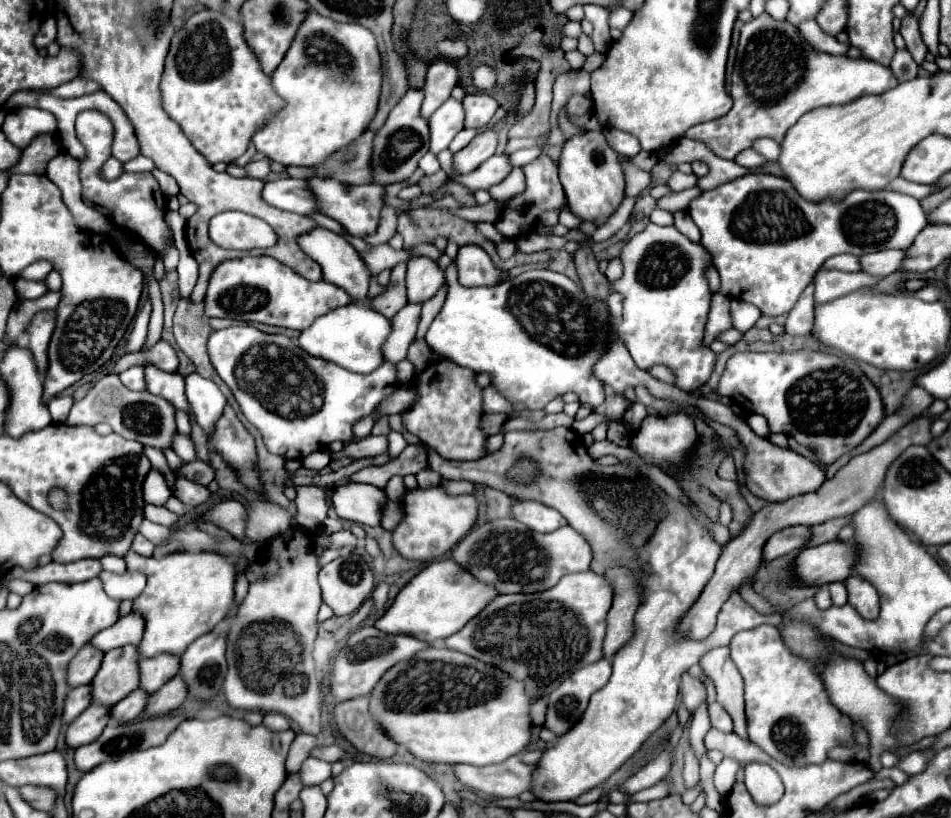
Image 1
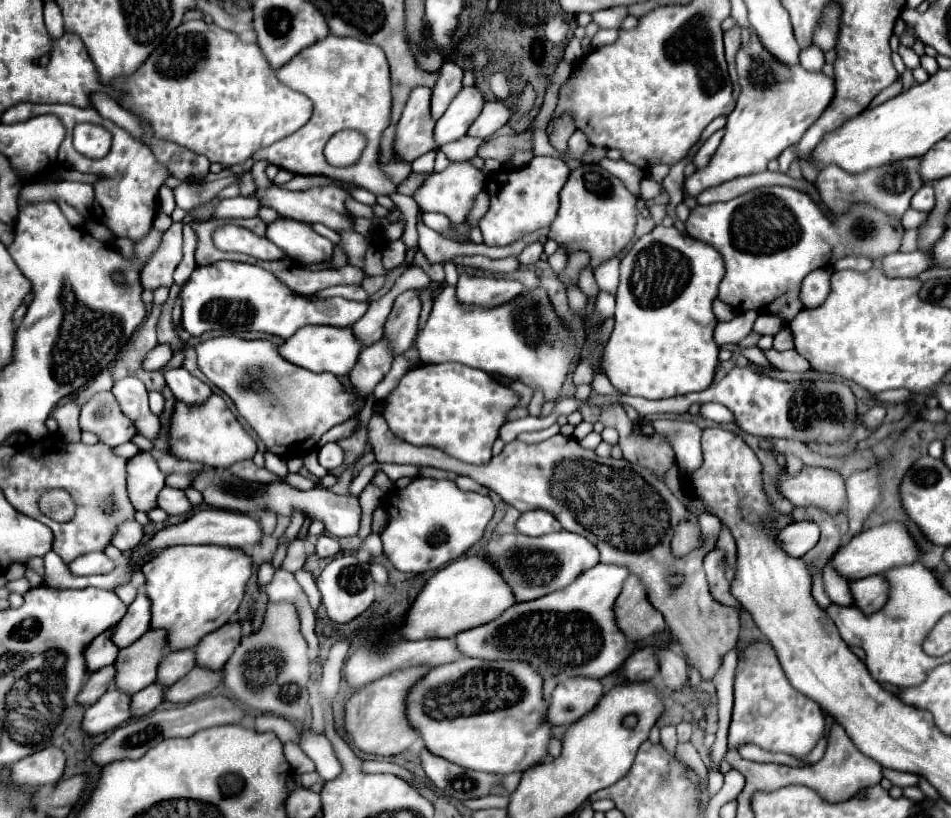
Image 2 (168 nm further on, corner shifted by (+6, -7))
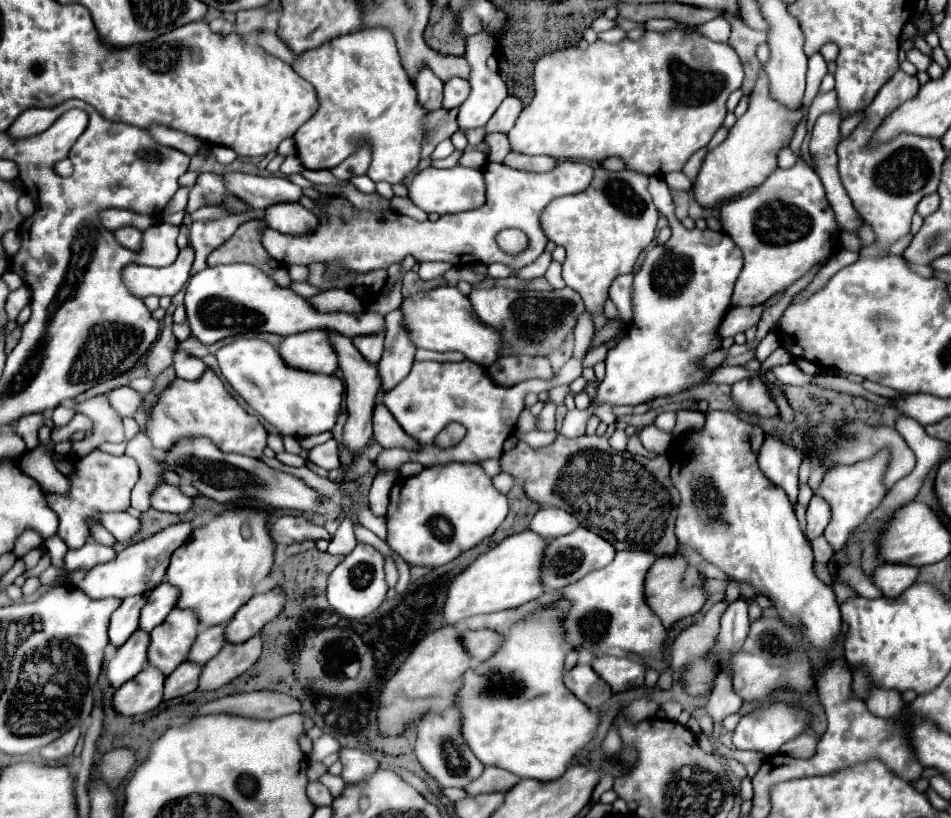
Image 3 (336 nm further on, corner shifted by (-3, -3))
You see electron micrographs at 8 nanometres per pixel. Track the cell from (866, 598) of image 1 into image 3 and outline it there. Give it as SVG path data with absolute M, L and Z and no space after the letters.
M884 563L874 571L874 585L882 589L884 597L898 597L906 591L918 577L918 567L900 565L900 563Z

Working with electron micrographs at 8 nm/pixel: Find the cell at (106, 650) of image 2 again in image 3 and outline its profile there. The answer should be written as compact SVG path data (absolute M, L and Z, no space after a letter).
M148 591L142 595L134 595L134 597L124 597L120 607L112 613L108 635L116 647L120 647L138 629L140 611L142 611L146 599L148 599Z

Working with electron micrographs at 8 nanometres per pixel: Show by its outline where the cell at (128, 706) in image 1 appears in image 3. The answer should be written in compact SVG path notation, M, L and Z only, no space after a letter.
M184 661L180 667L176 667L168 675L166 685L164 685L164 699L192 693L198 687L200 673L202 673L202 665L192 663L192 661Z

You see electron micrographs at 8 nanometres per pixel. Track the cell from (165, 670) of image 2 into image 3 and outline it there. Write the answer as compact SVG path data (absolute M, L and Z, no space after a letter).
M220 625L220 627L206 627L198 633L198 639L196 643L192 645L190 649L190 655L188 655L188 661L194 661L194 663L208 663L208 659L212 659L220 649L222 645L226 643L226 637L224 637L224 629L226 625Z

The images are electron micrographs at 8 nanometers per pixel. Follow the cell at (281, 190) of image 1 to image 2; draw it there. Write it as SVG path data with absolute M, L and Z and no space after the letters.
M251 195L251 197L233 197L233 199L223 199L213 217L223 217L223 219L235 219L235 217L255 217L261 209L261 201Z

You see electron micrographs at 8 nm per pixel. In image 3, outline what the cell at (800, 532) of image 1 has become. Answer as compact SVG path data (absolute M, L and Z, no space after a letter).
M812 495L810 499L810 505L808 505L808 511L806 511L806 519L808 519L808 527L806 527L806 537L812 541L814 537L820 537L826 529L826 525L830 523L830 505L818 497L818 495Z

